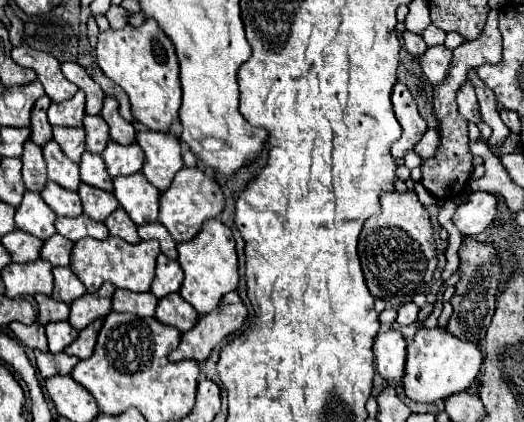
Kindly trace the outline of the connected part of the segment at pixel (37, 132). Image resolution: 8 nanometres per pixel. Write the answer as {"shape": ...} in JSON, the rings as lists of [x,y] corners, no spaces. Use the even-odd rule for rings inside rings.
{"shape":[[[42,95],[38,101],[36,101],[36,105],[34,105],[34,109],[32,109],[32,117],[30,117],[30,139],[36,143],[36,145],[44,145],[46,141],[50,141],[52,139],[52,125],[48,123],[48,119],[46,119],[46,109],[50,107],[50,99],[46,97],[46,95]]]}

